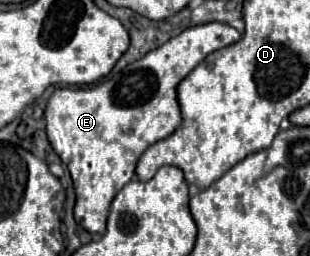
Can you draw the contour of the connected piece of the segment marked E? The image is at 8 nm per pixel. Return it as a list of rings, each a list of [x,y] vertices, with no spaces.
[[[207,22],[199,26],[191,26],[183,30],[179,36],[171,38],[163,46],[147,52],[143,58],[125,66],[117,76],[105,80],[91,88],[57,88],[47,102],[45,122],[47,122],[47,138],[53,150],[59,154],[61,162],[69,168],[77,202],[75,202],[75,220],[91,234],[103,234],[105,222],[109,214],[109,206],[113,196],[133,178],[135,164],[139,156],[157,140],[167,138],[181,124],[181,112],[177,102],[177,84],[211,52],[229,46],[241,38],[229,24]]]

